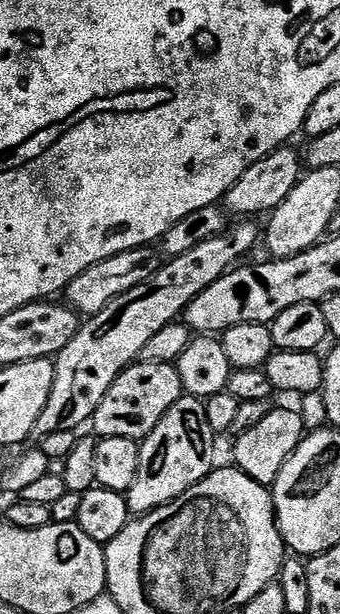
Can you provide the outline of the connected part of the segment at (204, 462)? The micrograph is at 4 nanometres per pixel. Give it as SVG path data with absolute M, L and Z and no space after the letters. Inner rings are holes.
M182 395L175 407L159 419L155 431L140 442L139 471L127 494L130 514L150 513L152 509L163 507L212 473L215 468L213 441L215 434L211 431L211 423L207 423L205 401Z

